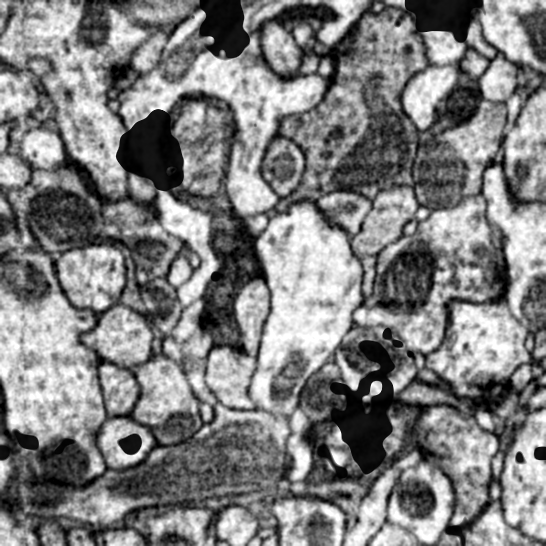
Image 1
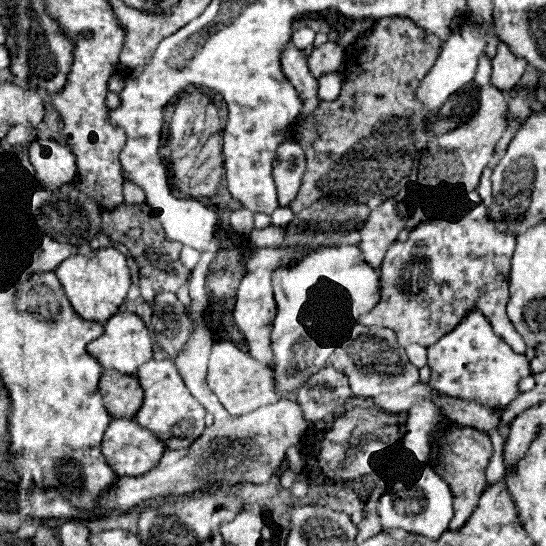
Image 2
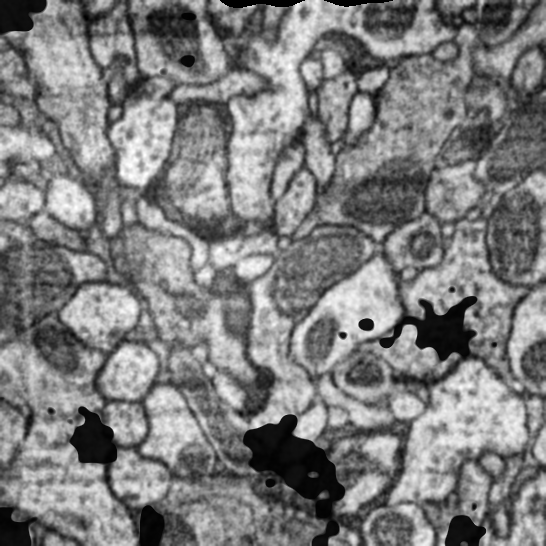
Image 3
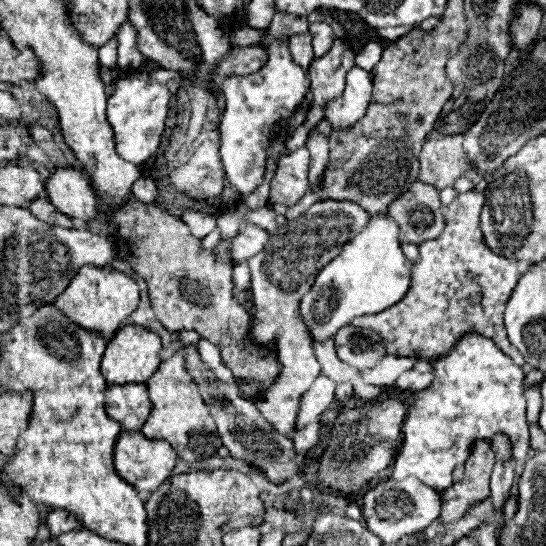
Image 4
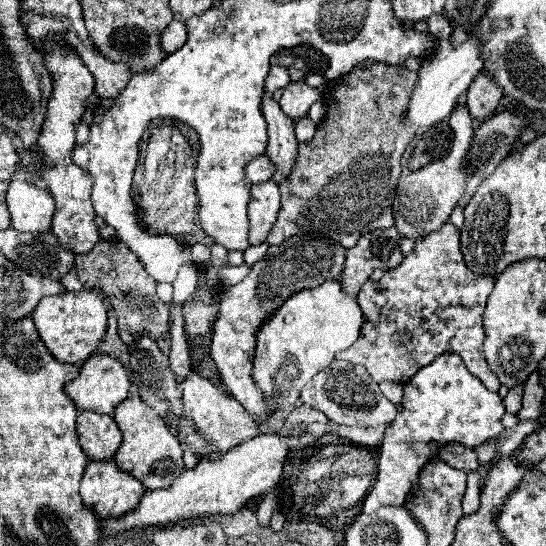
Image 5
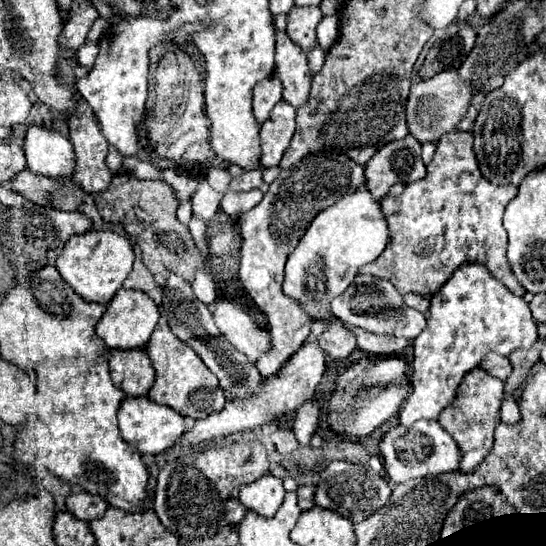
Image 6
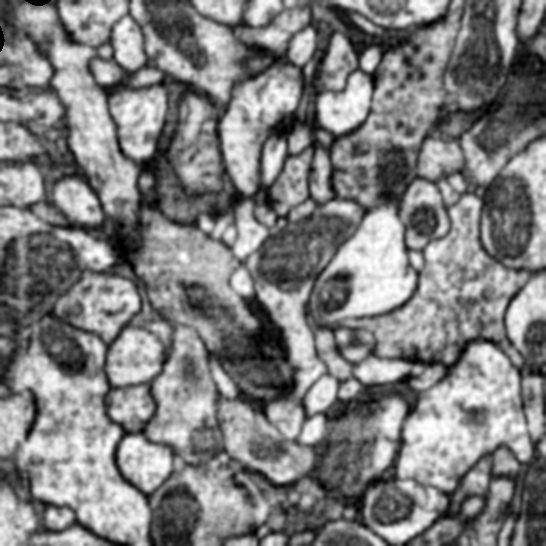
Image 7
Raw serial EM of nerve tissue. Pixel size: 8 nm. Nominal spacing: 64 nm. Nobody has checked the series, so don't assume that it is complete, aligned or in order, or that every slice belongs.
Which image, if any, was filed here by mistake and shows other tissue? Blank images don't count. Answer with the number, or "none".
none

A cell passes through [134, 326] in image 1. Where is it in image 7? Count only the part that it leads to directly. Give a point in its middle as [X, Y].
[136, 357]

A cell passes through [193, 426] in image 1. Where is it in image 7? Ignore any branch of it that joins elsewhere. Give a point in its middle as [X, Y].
[185, 395]

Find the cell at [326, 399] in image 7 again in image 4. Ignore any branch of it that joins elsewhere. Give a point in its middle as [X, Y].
[318, 399]

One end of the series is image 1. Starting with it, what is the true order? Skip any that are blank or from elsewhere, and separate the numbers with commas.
1, 2, 5, 6, 3, 4, 7

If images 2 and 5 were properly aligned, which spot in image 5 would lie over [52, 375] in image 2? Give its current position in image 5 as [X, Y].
[27, 414]

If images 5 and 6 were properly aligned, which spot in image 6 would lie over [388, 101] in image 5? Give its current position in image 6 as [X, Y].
[393, 12]

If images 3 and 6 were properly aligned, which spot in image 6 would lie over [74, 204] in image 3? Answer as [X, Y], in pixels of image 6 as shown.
[58, 162]

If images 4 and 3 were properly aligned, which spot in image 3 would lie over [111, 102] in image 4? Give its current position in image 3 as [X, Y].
[118, 122]

